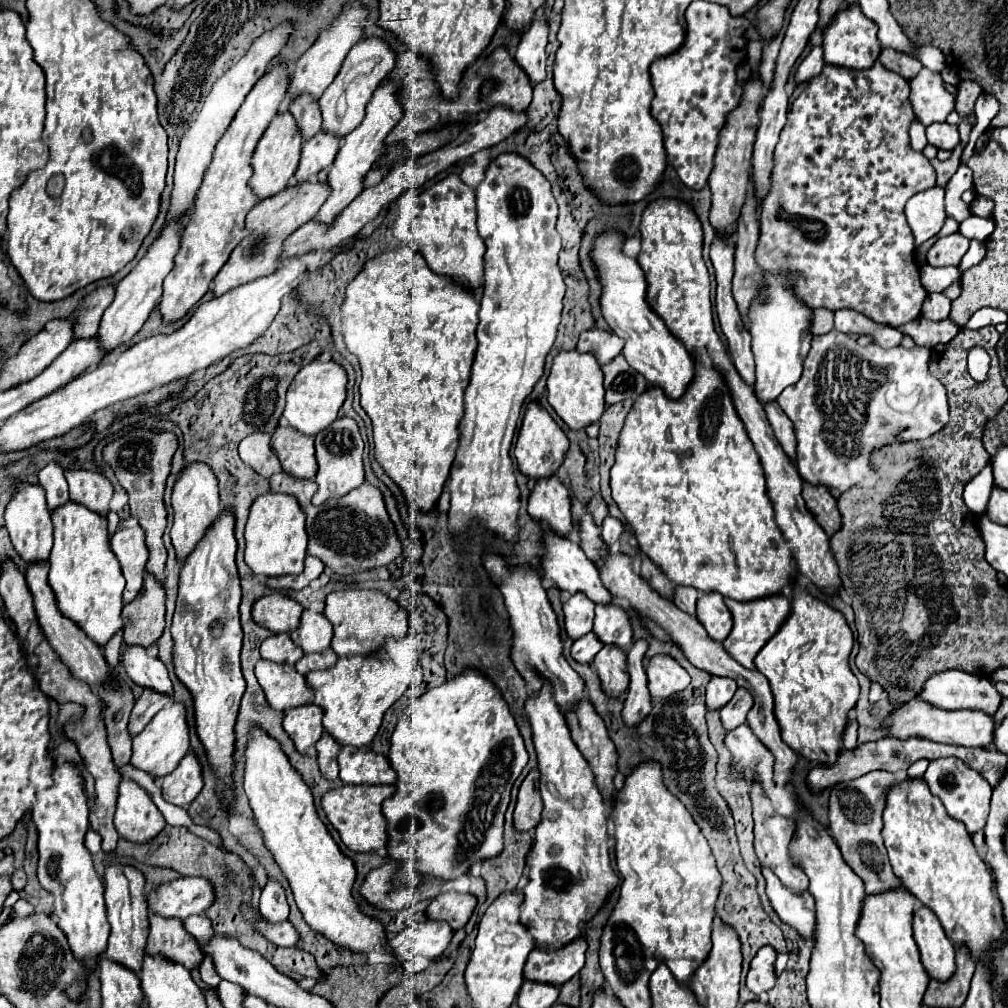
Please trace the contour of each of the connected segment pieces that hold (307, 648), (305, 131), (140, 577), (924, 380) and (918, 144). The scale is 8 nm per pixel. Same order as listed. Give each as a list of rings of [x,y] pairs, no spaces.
[[[304,609],[300,627],[292,633],[292,641],[300,645],[304,653],[324,651],[326,647],[330,647],[332,641],[332,625],[322,613]]]
[[[300,95],[288,105],[304,141],[312,139],[318,131],[322,131],[322,115],[318,115],[318,103],[310,95]]]
[[[142,527],[118,529],[110,539],[110,547],[122,565],[122,575],[126,579],[124,603],[130,603],[144,585],[144,569],[148,561],[148,549],[144,543]]]
[[[836,329],[814,337],[804,361],[802,379],[796,385],[786,387],[778,397],[778,405],[794,423],[798,439],[796,467],[800,477],[810,485],[824,485],[838,491],[846,491],[856,485],[874,487],[880,479],[880,471],[876,471],[870,463],[874,451],[892,443],[928,439],[930,435],[942,431],[950,419],[950,405],[944,385],[930,375],[928,361],[930,351],[926,347],[904,349],[900,345],[894,349],[882,349],[876,343],[860,347],[852,335]]]
[[[912,119],[912,123],[910,123],[910,141],[912,141],[912,147],[916,151],[922,151],[928,145],[928,139],[924,135],[924,129],[926,127],[922,123],[918,123],[918,119]]]

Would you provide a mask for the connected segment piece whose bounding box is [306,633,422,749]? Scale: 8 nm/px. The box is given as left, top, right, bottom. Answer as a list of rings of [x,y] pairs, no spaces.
[[[406,635],[402,639],[386,639],[384,647],[376,651],[374,655],[352,655],[352,657],[338,657],[338,665],[326,669],[326,671],[312,671],[306,675],[308,685],[314,689],[314,703],[318,703],[324,709],[324,729],[340,743],[340,745],[352,745],[352,747],[368,747],[374,735],[378,733],[382,725],[384,713],[398,701],[406,689],[418,681],[422,681],[420,675],[420,663],[418,663],[418,637]]]

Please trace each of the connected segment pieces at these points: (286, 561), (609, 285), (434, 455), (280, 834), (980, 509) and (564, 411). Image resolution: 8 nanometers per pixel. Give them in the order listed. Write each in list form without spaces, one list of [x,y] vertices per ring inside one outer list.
[[[268,491],[268,493],[256,497],[250,507],[246,531],[244,531],[246,565],[262,577],[280,577],[280,575],[302,573],[306,545],[308,545],[304,521],[306,521],[306,515],[302,513],[298,501],[292,495]]]
[[[608,231],[594,241],[594,249],[592,249],[592,259],[598,267],[598,277],[604,287],[600,299],[604,319],[608,321],[610,329],[626,341],[622,351],[626,361],[638,373],[642,373],[650,385],[660,387],[666,397],[680,399],[694,377],[694,361],[684,349],[684,345],[670,335],[664,321],[658,319],[658,315],[654,315],[652,309],[648,307],[644,273],[636,259],[626,257],[622,253],[622,243],[624,243],[624,235]]]
[[[402,245],[394,251],[382,253],[374,259],[370,259],[362,273],[356,275],[356,279],[346,289],[346,301],[342,305],[342,317],[344,317],[344,339],[350,353],[354,353],[360,359],[362,367],[362,381],[360,381],[360,405],[372,419],[372,431],[374,431],[374,457],[382,465],[384,473],[404,491],[408,499],[408,507],[416,513],[428,513],[438,503],[442,495],[442,487],[448,479],[450,465],[454,461],[454,453],[458,447],[458,423],[464,415],[464,391],[468,387],[470,369],[476,353],[476,327],[478,327],[478,301],[470,291],[464,291],[460,285],[450,283],[450,279],[440,277],[430,271],[424,257],[420,253],[414,253],[408,245]]]
[[[260,729],[250,731],[244,791],[250,799],[256,823],[264,833],[264,845],[288,879],[296,905],[302,911],[306,923],[340,947],[364,953],[388,953],[382,923],[360,913],[356,901],[352,899],[350,891],[356,879],[354,863],[342,855],[326,825],[320,821],[308,785],[302,781],[300,773],[290,767],[286,755],[282,755],[280,743],[270,739]]]
[[[986,465],[982,469],[982,473],[978,477],[974,477],[966,489],[964,489],[964,501],[966,505],[976,511],[978,515],[982,515],[986,511],[986,503],[990,497],[990,491],[994,489],[994,481],[992,481],[992,467]]]
[[[562,351],[554,357],[550,375],[548,375],[548,403],[556,411],[556,415],[570,429],[584,429],[596,423],[604,413],[604,375],[600,371],[600,363],[590,353],[580,351]]]

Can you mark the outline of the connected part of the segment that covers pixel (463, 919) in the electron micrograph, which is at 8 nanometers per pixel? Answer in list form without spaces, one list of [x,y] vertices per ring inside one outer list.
[[[456,891],[440,893],[426,909],[430,921],[446,921],[452,931],[462,929],[476,907],[474,895],[460,895]]]

